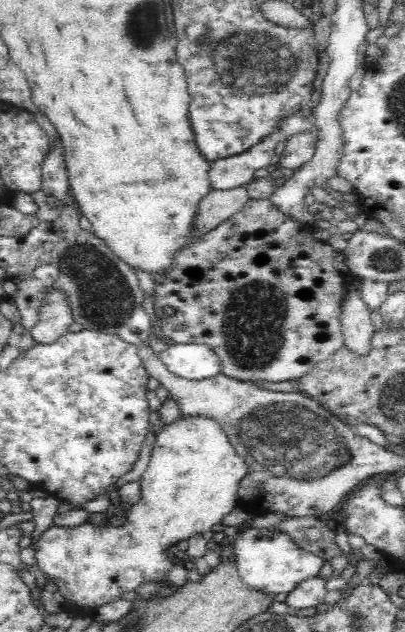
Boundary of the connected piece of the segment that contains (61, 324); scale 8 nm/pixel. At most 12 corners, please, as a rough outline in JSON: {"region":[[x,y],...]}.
{"region":[[48,290],[29,330],[39,345],[57,341],[73,321],[61,290]]}

